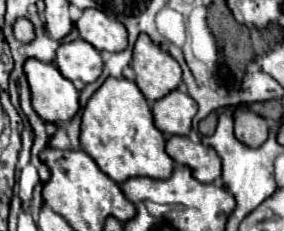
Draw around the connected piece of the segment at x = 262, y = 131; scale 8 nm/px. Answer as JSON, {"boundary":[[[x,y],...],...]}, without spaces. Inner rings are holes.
{"boundary":[[[240,106],[234,110],[234,134],[240,142],[256,148],[268,138],[268,122],[260,114]]]}

